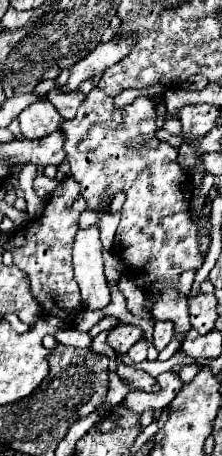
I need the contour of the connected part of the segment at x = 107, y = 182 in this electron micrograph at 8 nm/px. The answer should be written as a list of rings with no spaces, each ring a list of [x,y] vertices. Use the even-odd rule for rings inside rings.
[[[94,88],[84,98],[76,116],[62,120],[58,128],[64,134],[70,174],[80,182],[90,210],[96,210],[108,194],[126,192],[114,252],[130,270],[156,278],[148,288],[148,296],[156,300],[152,316],[174,322],[174,334],[184,342],[190,330],[190,314],[186,296],[180,296],[174,286],[184,270],[198,270],[202,266],[202,256],[198,250],[198,230],[190,218],[192,180],[176,160],[178,150],[156,138],[156,102],[138,98],[126,108],[114,108],[112,98]]]

